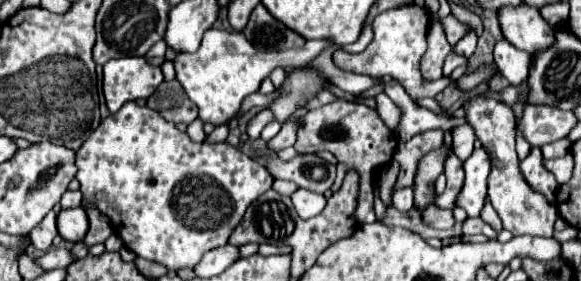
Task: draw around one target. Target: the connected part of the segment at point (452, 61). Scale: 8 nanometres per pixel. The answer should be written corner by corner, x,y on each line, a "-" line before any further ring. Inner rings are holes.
451,52
451,54
447,56
447,60
445,60
445,66
443,66
443,74
445,74
445,78
449,78
451,72
453,72
457,66
461,66
461,64
467,64
467,58
457,56
457,54

